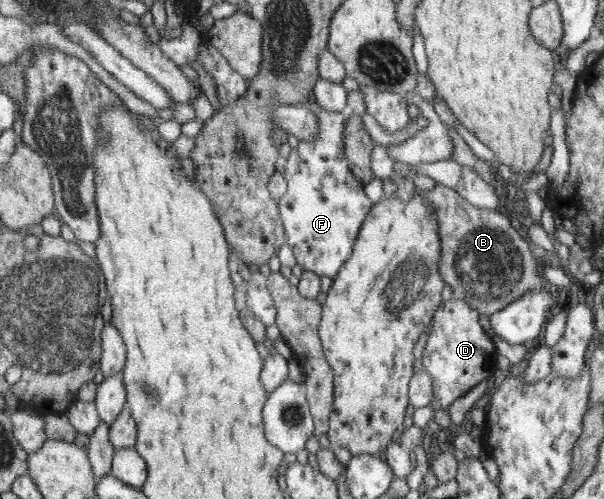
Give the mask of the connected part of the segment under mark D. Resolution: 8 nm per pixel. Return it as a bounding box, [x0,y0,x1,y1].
[422,297,496,410]

